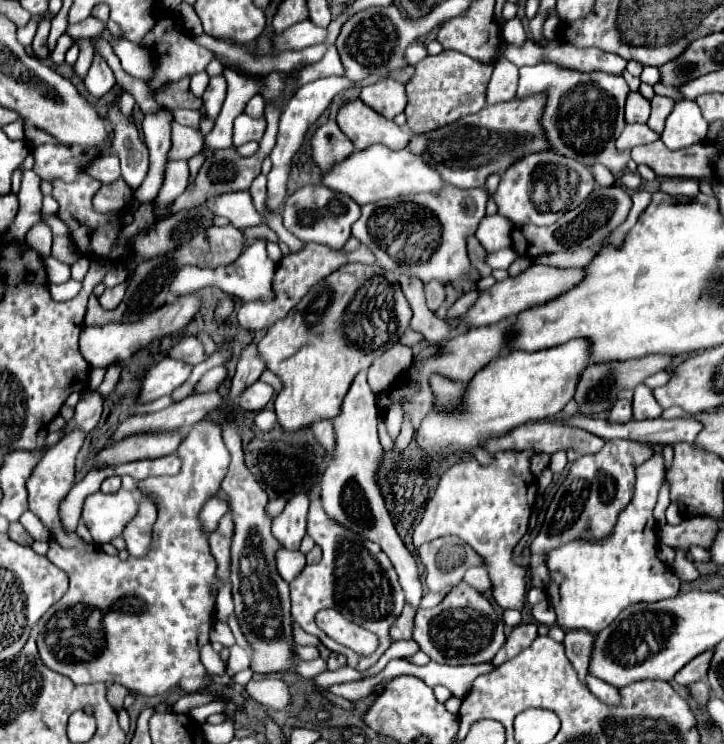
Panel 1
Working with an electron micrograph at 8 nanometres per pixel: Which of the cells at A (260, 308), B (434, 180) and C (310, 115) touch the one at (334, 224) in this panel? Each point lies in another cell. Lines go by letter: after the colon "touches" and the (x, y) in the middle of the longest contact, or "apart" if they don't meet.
A: touches (328, 245)
B: touches (343, 193)
C: touches (284, 203)

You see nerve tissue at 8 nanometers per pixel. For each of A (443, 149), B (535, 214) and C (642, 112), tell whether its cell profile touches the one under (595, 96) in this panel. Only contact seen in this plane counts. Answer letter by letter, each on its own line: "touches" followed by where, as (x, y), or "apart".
A: touches (541, 114)
B: touches (571, 158)
C: touches (623, 108)

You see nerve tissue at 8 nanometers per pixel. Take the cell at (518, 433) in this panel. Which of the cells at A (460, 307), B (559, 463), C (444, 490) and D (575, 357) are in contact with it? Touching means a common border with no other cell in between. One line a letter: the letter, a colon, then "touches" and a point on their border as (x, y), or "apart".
A: apart
B: touches (557, 451)
C: touches (516, 450)
D: touches (517, 426)

